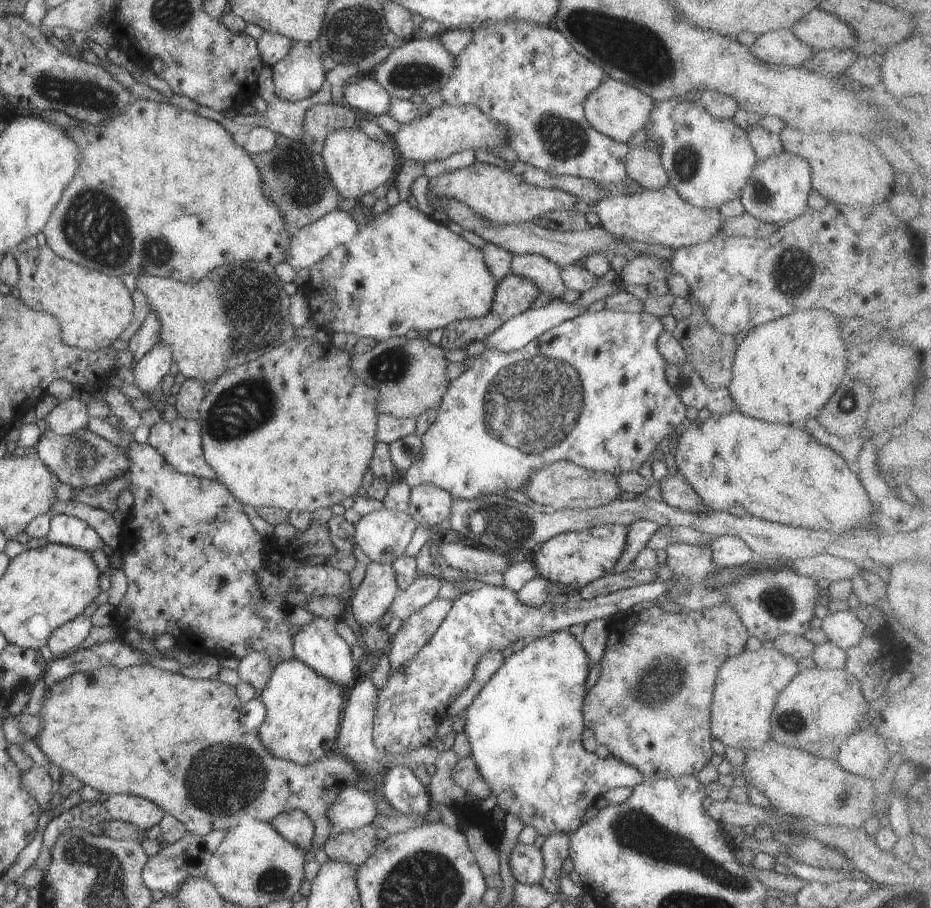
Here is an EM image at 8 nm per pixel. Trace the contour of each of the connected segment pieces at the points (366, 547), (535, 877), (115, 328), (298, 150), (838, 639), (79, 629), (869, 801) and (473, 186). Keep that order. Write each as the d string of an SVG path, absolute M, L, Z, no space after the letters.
M386 507L363 516L355 525L354 538L371 562L390 564L405 553L417 522L405 512Z
M516 843L510 856L510 868L516 881L522 884L538 884L544 876L544 859L541 849L535 845Z
M46 244L26 251L17 247L12 255L18 264L20 300L30 308L56 316L60 322L60 338L68 346L97 351L110 347L130 326L134 316L133 296L116 276L90 270L58 256Z
M277 135L276 146L272 148L272 152L258 153L258 156L253 154L252 160L260 170L264 196L282 212L287 234L293 235L303 226L312 224L337 209L342 202L340 194L330 182L321 154L310 152L301 141Z
M845 605L840 610L829 612L821 620L821 629L826 633L828 641L842 650L848 650L865 638L867 625L857 618L855 611Z
M84 613L59 626L46 642L53 658L63 657L67 652L76 650L92 627L90 618Z
M770 738L766 744L757 749L744 750L746 762L743 764L742 776L746 780L746 785L756 786L762 794L770 800L772 807L786 814L794 815L798 820L813 821L816 824L838 826L838 827L859 827L874 814L874 789L870 780L861 776L846 772L836 764L834 760L822 760L814 758L808 752L788 748L782 744L772 742Z
M475 161L472 165L429 179L429 190L434 196L454 198L464 202L488 222L496 224L520 224L532 221L536 216L556 210L572 210L579 198L560 190L536 188L522 180L522 176L489 163Z

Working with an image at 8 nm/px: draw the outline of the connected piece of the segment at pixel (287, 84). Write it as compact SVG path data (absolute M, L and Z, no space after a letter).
M296 41L292 50L271 66L275 94L283 101L304 100L326 81L321 52L315 43Z

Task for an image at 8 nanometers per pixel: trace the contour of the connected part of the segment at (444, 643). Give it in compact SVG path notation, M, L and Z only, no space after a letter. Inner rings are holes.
M661 579L635 587L628 587L606 596L597 596L590 600L559 600L558 603L553 603L547 599L538 608L522 604L517 593L510 588L504 588L504 586L481 584L476 589L461 594L455 599L450 612L447 612L446 618L438 626L434 636L431 636L428 640L428 644L410 662L406 662L402 668L390 670L388 682L378 690L378 706L376 706L373 728L376 748L398 756L398 754L406 754L406 752L412 752L414 748L420 748L420 746L428 744L430 738L436 734L438 725L444 718L450 702L470 684L470 680L474 680L474 672L476 672L480 656L484 652L490 652L490 650L492 652L502 652L520 639L529 643L532 640L544 638L550 632L566 631L570 626L580 624L580 622L588 623L598 618L609 620L617 612L627 611L640 602L666 597L670 597L670 582Z

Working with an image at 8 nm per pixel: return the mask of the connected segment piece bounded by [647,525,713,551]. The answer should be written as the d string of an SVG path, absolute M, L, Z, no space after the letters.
M666 525L665 527L659 527L652 538L648 540L647 547L652 550L665 549L672 543L686 543L696 544L696 546L706 546L712 541L711 536L706 536L694 528L677 527L672 525Z

